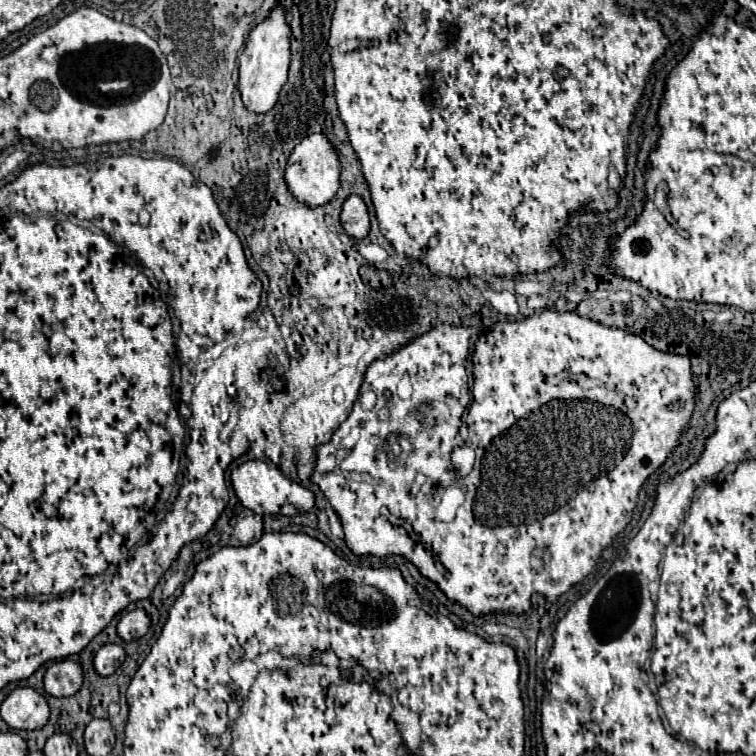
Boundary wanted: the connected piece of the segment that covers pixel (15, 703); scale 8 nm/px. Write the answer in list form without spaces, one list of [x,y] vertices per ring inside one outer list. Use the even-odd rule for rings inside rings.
[[[17,687],[1,703],[1,717],[11,729],[41,729],[49,719],[49,705],[35,689]]]

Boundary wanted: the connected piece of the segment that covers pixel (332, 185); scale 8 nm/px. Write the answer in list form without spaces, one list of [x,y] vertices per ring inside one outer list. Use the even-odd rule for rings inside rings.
[[[321,133],[305,137],[293,149],[285,167],[285,183],[289,187],[289,193],[307,207],[321,207],[335,197],[339,189],[339,159],[335,157],[331,143]]]

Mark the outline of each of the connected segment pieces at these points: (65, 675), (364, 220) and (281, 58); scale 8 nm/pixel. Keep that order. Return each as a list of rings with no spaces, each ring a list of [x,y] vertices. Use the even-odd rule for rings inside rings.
[[[57,661],[47,667],[43,687],[53,697],[75,695],[83,685],[83,669],[75,661]]]
[[[351,195],[343,203],[341,227],[355,241],[361,241],[369,235],[369,213],[367,213],[367,207],[359,195]]]
[[[281,7],[273,9],[271,15],[251,31],[245,43],[245,51],[239,55],[239,83],[237,83],[247,111],[261,115],[267,113],[277,103],[279,91],[287,83],[287,69],[289,69],[289,55],[291,55],[289,35],[291,29],[287,25],[285,11]]]

